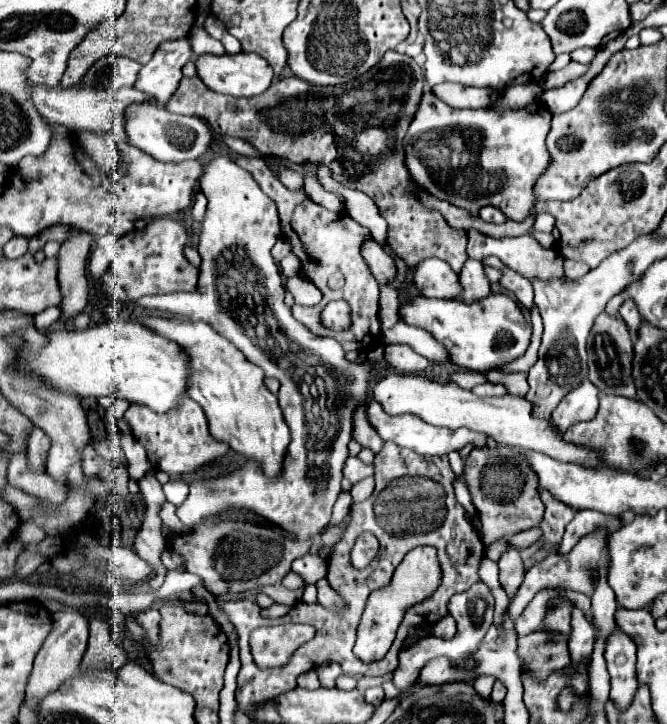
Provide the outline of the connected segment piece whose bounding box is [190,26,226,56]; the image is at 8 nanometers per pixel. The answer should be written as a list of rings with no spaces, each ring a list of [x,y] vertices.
[[[202,26],[192,32],[190,40],[192,40],[190,46],[192,46],[192,50],[194,50],[196,56],[198,54],[224,54],[226,52],[224,46],[222,46],[222,42],[214,40]]]

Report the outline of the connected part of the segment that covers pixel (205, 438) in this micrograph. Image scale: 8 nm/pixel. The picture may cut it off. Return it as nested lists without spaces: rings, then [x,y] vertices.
[[[182,396],[176,402],[176,406],[164,414],[156,414],[144,404],[132,404],[126,410],[126,418],[130,420],[132,434],[146,448],[148,460],[156,470],[164,470],[172,474],[194,472],[228,452],[228,444],[216,440],[208,432],[208,422],[202,408],[188,396]]]

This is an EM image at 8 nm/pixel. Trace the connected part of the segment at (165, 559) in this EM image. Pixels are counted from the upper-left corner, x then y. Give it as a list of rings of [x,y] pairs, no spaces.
[[[164,550],[162,552],[162,564],[166,566],[166,570],[184,570],[184,560],[180,554],[176,554],[174,550]]]

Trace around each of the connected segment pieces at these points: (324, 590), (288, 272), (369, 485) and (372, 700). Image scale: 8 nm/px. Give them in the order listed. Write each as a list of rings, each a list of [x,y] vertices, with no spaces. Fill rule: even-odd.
[[[326,578],[318,580],[318,582],[316,582],[316,588],[318,588],[318,602],[320,602],[322,606],[326,606],[326,608],[334,608],[336,602],[338,602],[338,596],[336,596],[336,592],[332,592],[328,580],[326,580]]]
[[[289,253],[286,257],[284,257],[279,265],[281,267],[282,274],[286,278],[293,277],[301,268],[299,259],[293,253]]]
[[[364,478],[364,480],[356,482],[356,484],[352,486],[352,490],[350,490],[354,502],[366,500],[368,496],[372,496],[372,492],[374,492],[374,478]]]
[[[374,686],[374,688],[368,688],[364,696],[366,696],[368,704],[372,704],[372,706],[380,706],[382,700],[384,700],[384,690],[382,690],[382,686]]]

